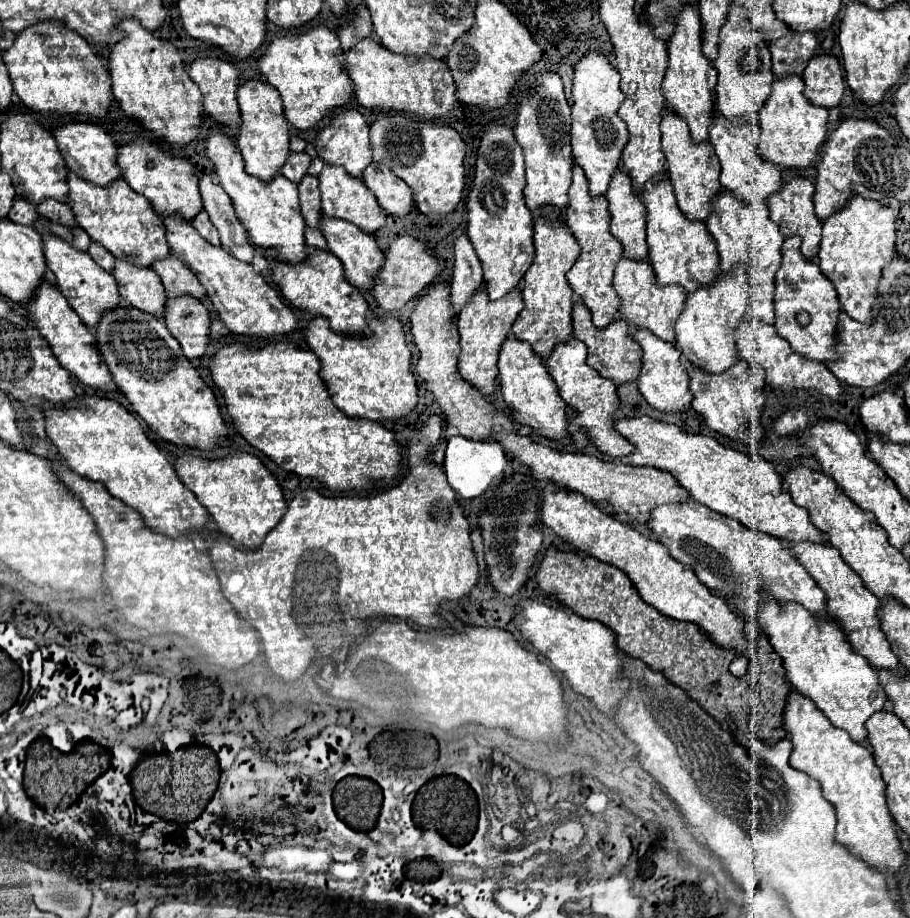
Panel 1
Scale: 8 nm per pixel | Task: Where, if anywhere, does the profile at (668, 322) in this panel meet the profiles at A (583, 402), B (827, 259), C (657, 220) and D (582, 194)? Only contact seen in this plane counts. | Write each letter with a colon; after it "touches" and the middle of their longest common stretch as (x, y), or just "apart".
A: apart
B: apart
C: touches (664, 284)
D: touches (614, 286)

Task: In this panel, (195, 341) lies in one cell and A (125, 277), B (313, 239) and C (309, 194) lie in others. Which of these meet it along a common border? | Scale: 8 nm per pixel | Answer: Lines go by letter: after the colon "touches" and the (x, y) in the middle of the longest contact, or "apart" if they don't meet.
A: touches (163, 307)
B: apart
C: apart

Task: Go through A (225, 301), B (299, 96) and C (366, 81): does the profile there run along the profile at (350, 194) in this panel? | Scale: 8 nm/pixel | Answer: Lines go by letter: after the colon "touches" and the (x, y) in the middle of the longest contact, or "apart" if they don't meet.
A: apart
B: apart
C: apart

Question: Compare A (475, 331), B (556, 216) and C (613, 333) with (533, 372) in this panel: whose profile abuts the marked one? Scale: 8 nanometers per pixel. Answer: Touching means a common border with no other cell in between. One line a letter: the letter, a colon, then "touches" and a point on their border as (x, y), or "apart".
A: touches (498, 357)
B: touches (529, 344)
C: apart

